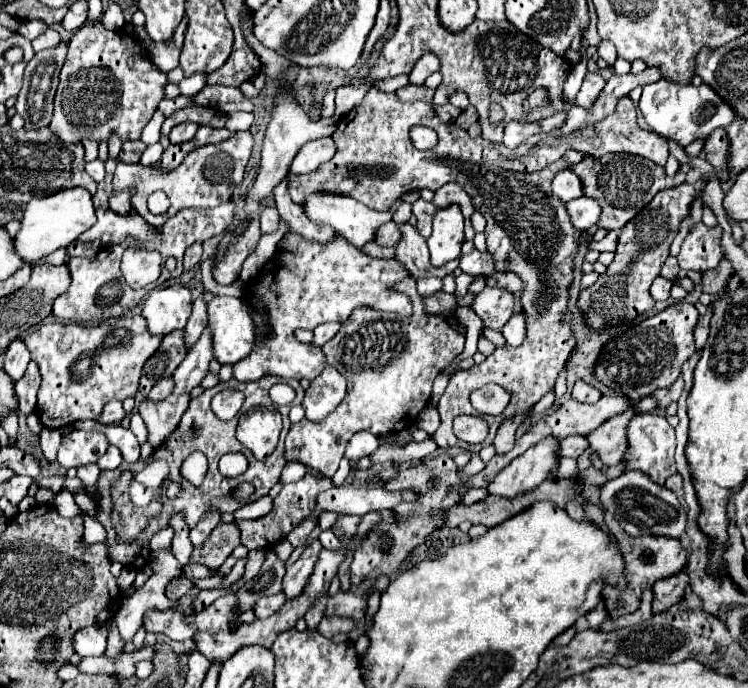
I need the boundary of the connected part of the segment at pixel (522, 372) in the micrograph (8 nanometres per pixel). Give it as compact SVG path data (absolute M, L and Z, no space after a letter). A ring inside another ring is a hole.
M371 88L361 106L353 108L351 114L339 122L333 140L337 142L337 152L329 162L321 164L309 174L289 176L289 194L293 202L303 204L307 194L329 192L351 196L375 210L387 212L393 202L409 190L429 188L435 192L447 182L457 182L471 196L475 210L487 220L487 250L495 260L495 268L499 272L515 272L523 280L525 288L521 290L521 310L527 316L525 340L517 348L509 344L495 348L495 352L487 356L483 364L477 364L465 372L457 372L449 380L445 394L437 403L441 425L433 434L433 440L439 448L461 446L453 432L455 417L467 414L482 418L482 414L470 403L473 390L491 382L507 388L507 382L511 382L511 402L505 412L501 416L483 416L489 424L489 434L481 446L489 446L505 418L529 410L545 392L553 388L557 374L565 366L565 360L575 346L567 304L569 286L573 282L573 260L577 256L577 246L583 232L571 226L571 220L565 212L565 202L555 198L551 190L551 178L555 178L559 170L575 166L583 154L567 150L561 160L539 172L509 172L483 162L481 154L483 148L489 146L487 138L471 138L461 126L453 122L441 122L431 102L401 102L397 94L385 94L377 88ZM413 124L431 126L439 134L439 144L433 150L413 148L409 142L409 128Z

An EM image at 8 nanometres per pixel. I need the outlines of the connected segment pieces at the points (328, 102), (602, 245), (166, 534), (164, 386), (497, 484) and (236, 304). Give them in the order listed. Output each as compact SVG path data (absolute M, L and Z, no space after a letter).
M329 90L329 92L325 94L325 100L323 100L323 108L321 108L321 116L323 116L323 118L327 118L327 116L333 116L333 112L335 112L336 108L335 95L335 90Z
M609 232L601 242L597 242L597 250L601 252L615 252L617 248L617 238L619 238L619 232Z
M161 528L157 534L151 536L151 540L149 540L149 548L151 548L151 550L165 548L165 546L169 546L169 542L172 542L172 539L173 530L171 530L171 528Z
M163 378L159 384L155 384L155 388L149 392L147 400L153 400L153 402L159 402L163 398L167 398L167 394L171 392L173 388L173 380L171 378Z
M545 438L531 446L519 458L515 458L503 472L499 472L489 484L487 492L501 498L515 498L535 490L559 462L559 440Z
M215 296L207 304L213 358L219 364L235 364L245 358L255 342L255 324L241 298Z

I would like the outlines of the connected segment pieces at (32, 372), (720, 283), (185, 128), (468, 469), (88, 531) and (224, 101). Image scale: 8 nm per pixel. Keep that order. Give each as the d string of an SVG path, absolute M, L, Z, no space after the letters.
M31 360L29 366L27 366L25 376L15 382L15 390L17 390L17 396L19 396L19 410L21 410L21 414L25 414L25 416L29 416L29 414L35 412L39 382L41 382L39 368L37 368L37 364Z
M722 259L717 268L706 272L701 278L701 284L694 286L694 291L685 297L686 302L695 304L698 302L701 293L719 295L724 291L725 285L732 276L732 268L729 261Z
M183 122L183 124L175 126L175 128L171 130L171 134L169 134L171 144L183 144L183 142L191 140L191 138L195 136L197 128L199 128L199 126L197 126L197 124L191 124L191 122Z
M473 454L471 462L465 468L461 468L461 476L473 476L473 474L481 472L483 468L485 468L485 462L481 460L481 456L479 454Z
M88 516L83 517L84 531L83 538L89 545L98 543L98 541L105 542L106 540L106 532L103 525L89 518Z
M205 86L205 90L193 96L193 102L197 106L219 110L221 114L231 114L237 110L253 112L253 102L245 98L239 88L231 86Z

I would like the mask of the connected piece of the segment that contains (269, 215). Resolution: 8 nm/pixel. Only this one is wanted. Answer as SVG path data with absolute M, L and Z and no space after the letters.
M265 206L265 210L261 210L261 232L273 232L279 224L279 212L275 210L275 206Z

